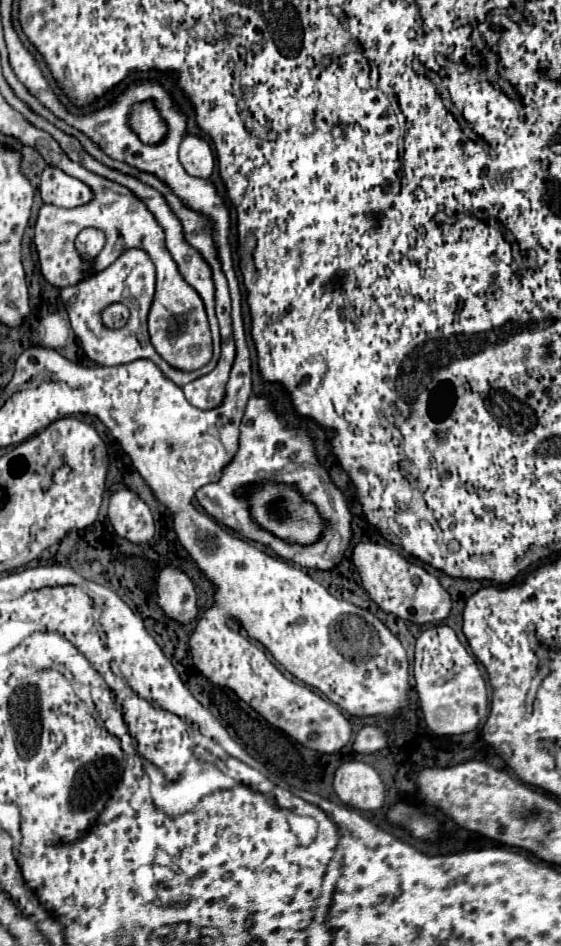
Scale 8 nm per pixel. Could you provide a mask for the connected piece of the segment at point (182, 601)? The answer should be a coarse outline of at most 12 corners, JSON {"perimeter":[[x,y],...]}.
{"perimeter":[[165,565],[157,605],[179,623],[197,619],[197,593],[187,573]]}

